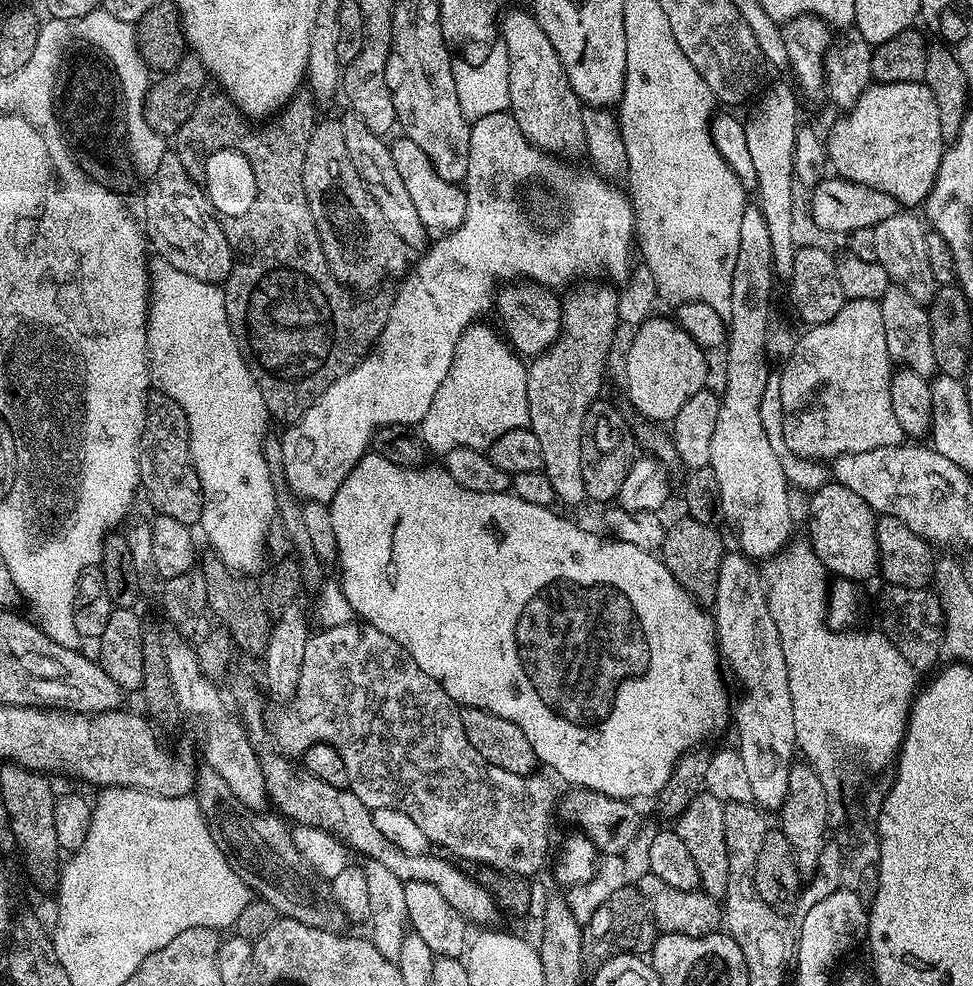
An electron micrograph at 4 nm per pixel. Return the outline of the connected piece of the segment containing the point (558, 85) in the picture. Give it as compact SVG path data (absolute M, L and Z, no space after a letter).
M512 8L503 13L498 24L499 39L506 46L510 62L510 102L508 107L518 122L518 130L535 148L553 156L572 158L575 152L585 151L582 128L582 105L566 78L566 70L550 46L550 38L538 26L531 11Z

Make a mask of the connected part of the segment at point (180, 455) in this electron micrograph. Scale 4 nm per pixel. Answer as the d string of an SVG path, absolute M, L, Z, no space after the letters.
M156 390L149 395L148 409L144 412L144 435L136 455L140 471L140 488L159 515L174 518L189 526L199 525L204 509L202 482L190 454L186 414L174 398Z

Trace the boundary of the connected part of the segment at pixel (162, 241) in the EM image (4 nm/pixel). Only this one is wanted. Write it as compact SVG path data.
M168 150L168 153L157 162L156 169L148 180L148 189L144 192L142 224L146 229L147 239L159 259L170 262L170 266L182 270L182 274L190 274L190 278L198 278L207 284L219 285L227 281L228 275L232 272L234 253L224 232L224 224L209 204L205 189L186 174L186 166L182 166L182 158L178 158L175 150Z

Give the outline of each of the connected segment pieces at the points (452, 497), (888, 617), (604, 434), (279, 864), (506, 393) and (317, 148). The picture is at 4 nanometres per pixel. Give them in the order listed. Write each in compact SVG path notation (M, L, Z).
M372 450L356 463L354 470L350 470L350 474L346 474L346 482L342 482L342 486L338 486L338 494L334 494L330 505L334 518L336 560L338 565L340 564L338 587L343 592L348 605L352 607L353 613L363 623L374 626L374 630L382 630L382 634L390 634L390 638L394 638L394 642L398 642L398 646L402 646L402 650L406 650L406 654L410 654L410 658L414 658L414 662L418 662L418 666L422 666L422 670L426 670L426 674L430 674L430 678L434 678L434 682L438 682L438 686L442 686L446 690L446 694L450 694L450 698L457 706L485 708L498 718L506 718L506 722L514 722L514 726L518 726L518 730L522 730L522 734L526 734L530 746L534 746L537 761L543 767L545 764L546 767L553 768L568 783L568 786L586 788L590 792L601 792L607 796L629 802L639 801L639 796L655 797L662 790L662 786L666 786L666 782L683 752L689 752L690 749L703 745L707 736L722 731L727 724L729 727L730 700L728 704L728 692L724 689L725 673L722 671L722 657L716 643L715 619L709 613L707 616L704 613L707 611L678 583L674 574L670 574L670 570L666 570L664 561L660 559L659 555L646 550L638 550L638 546L630 546L630 542L622 542L615 538L609 538L607 535L604 535L605 537L599 536L596 532L587 532L586 529L579 528L574 521L559 516L555 512L557 510L555 507L534 506L534 502L522 502L522 498L512 495L511 491L482 494L474 490L466 490L462 486L458 486L458 482L454 482L454 478L450 478L450 474L442 466L428 467L403 468L400 465L391 464L386 458Z
M888 584L880 592L879 631L895 644L898 654L902 654L902 658L906 658L906 662L910 662L914 669L930 667L935 662L936 655L941 655L943 622L944 611L931 591Z
M598 398L588 407L586 422L582 426L582 482L584 495L589 501L597 500L600 506L619 497L622 482L630 474L630 466L638 458L632 428L624 416L605 398Z
M207 766L196 774L194 799L202 810L214 842L224 851L230 866L259 899L270 902L281 917L327 932L340 932L346 917L330 899L325 881L317 876L294 846L292 828L275 811L257 810L238 800L223 778Z
M477 322L469 326L462 338L458 338L452 365L450 370L446 370L446 379L442 386L438 386L438 394L434 394L430 410L426 410L418 425L419 436L429 453L443 454L455 448L487 450L495 440L502 438L502 434L528 427L528 369L525 361L493 328Z
M321 119L310 134L310 140L306 142L302 182L330 270L343 277L345 285L360 293L377 281L392 282L407 273L410 250L402 238L398 238L394 226L382 218L382 210L378 210L378 202L374 202L370 190L357 180L346 154L346 137L342 135L339 119Z

